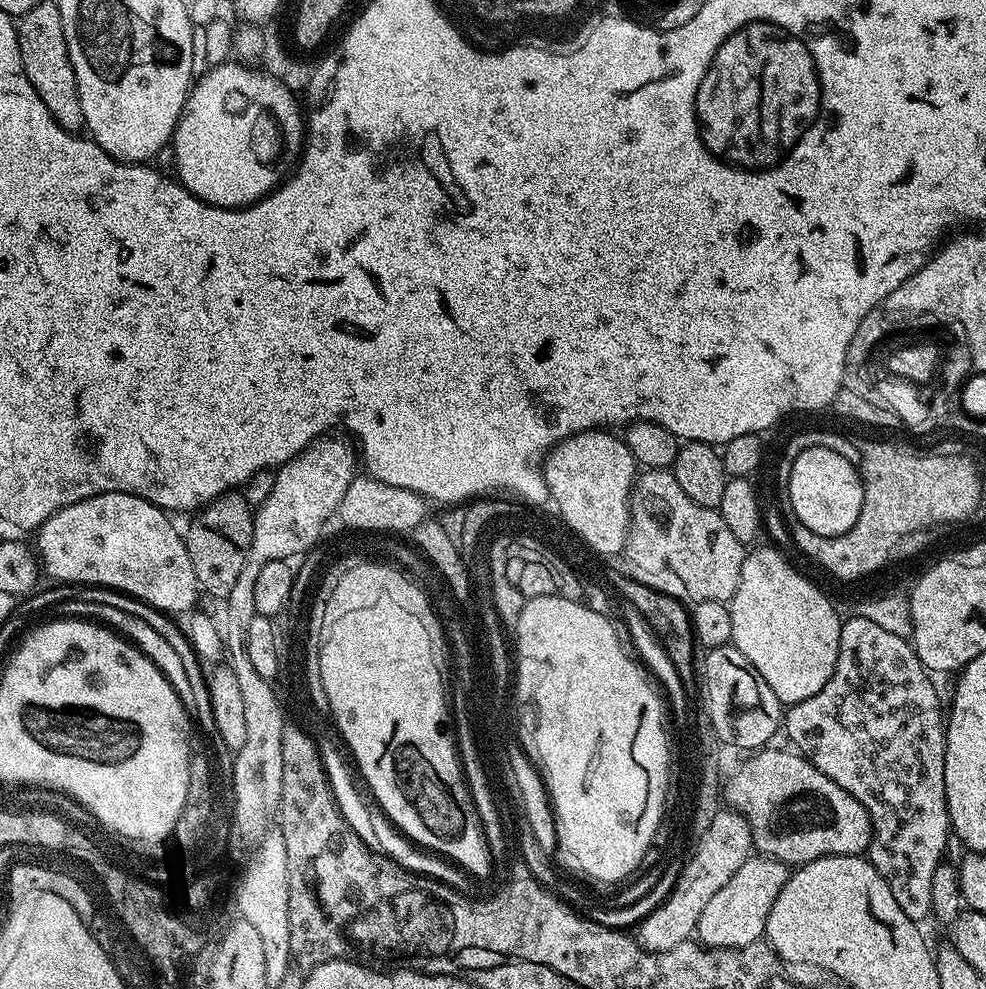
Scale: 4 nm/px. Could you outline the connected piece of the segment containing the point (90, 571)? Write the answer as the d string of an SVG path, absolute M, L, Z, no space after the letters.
M103 492L97 496L86 498L82 502L74 502L74 506L66 506L62 510L58 510L50 518L46 518L46 522L35 529L36 544L34 543L34 552L38 557L39 563L42 565L43 575L49 576L52 580L61 580L64 584L80 584L79 586L99 586L102 588L114 588L117 592L123 592L129 596L136 597L137 600L143 600L152 608L159 608L165 614L177 614L176 612L184 612L188 614L197 607L196 596L198 597L198 585L194 578L194 566L190 562L190 554L184 545L183 535L171 524L169 513L164 509L154 506L150 502L146 502L142 498L138 498L129 492Z

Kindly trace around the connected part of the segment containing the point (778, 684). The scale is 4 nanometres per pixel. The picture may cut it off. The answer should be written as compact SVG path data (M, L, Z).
M756 546L745 555L738 578L738 590L732 596L732 644L754 662L758 674L766 678L766 686L774 690L781 705L791 706L806 698L814 698L822 686L834 674L840 649L841 617L836 617L836 608L799 572L791 568L772 548Z

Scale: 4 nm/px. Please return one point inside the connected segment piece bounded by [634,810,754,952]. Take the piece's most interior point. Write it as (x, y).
(727, 842)

